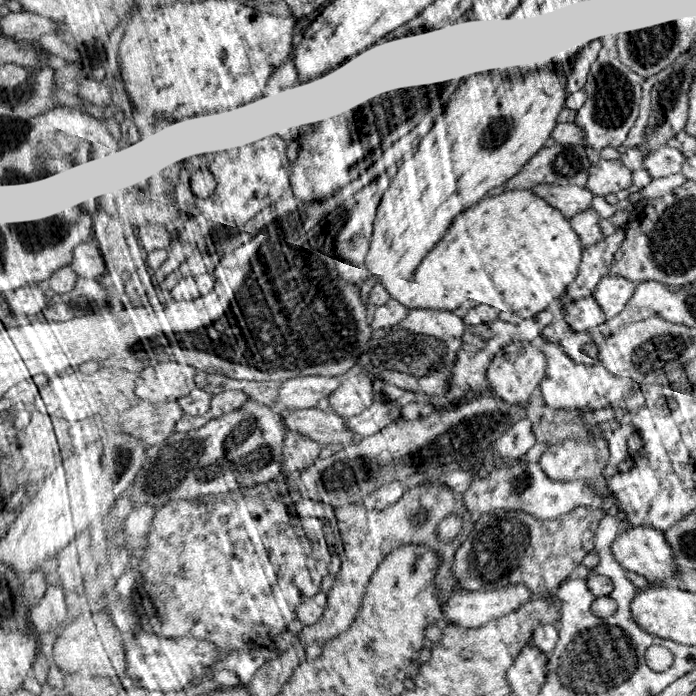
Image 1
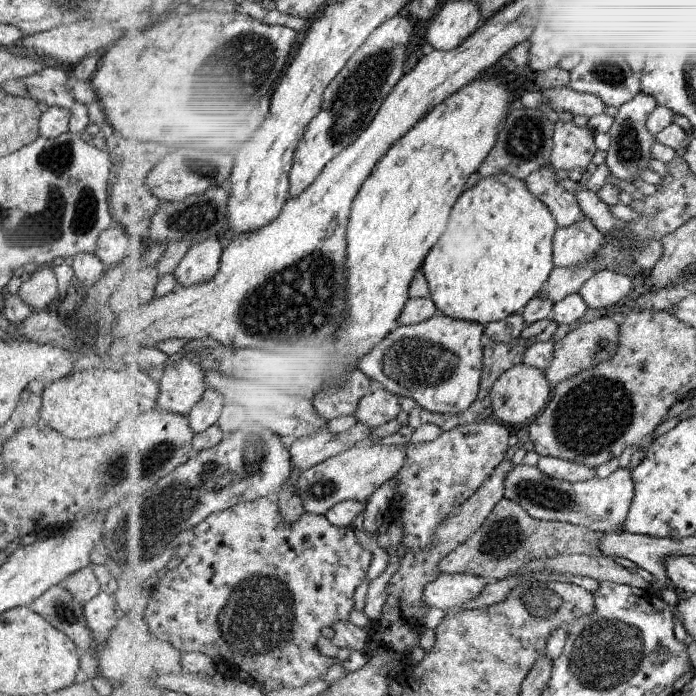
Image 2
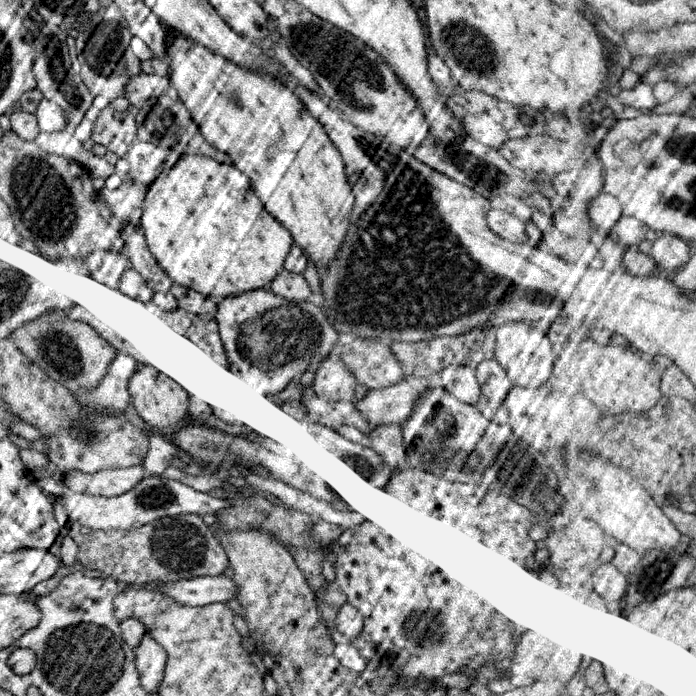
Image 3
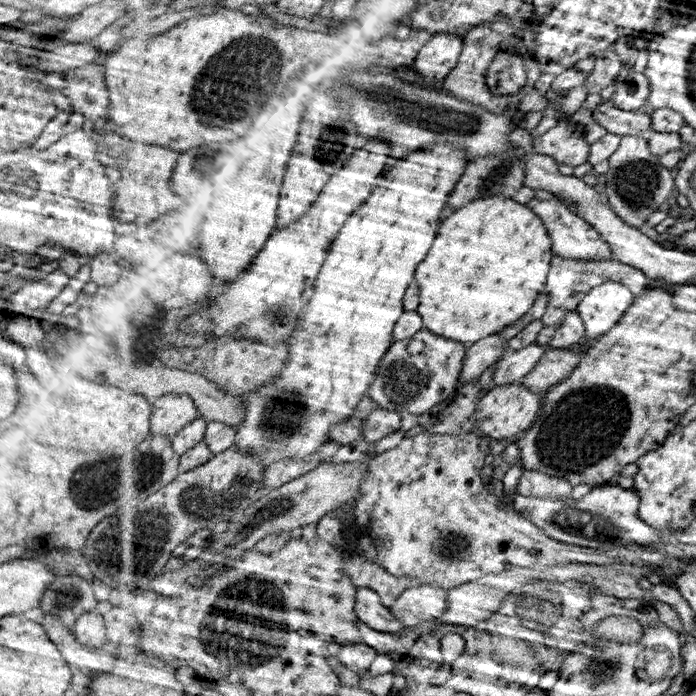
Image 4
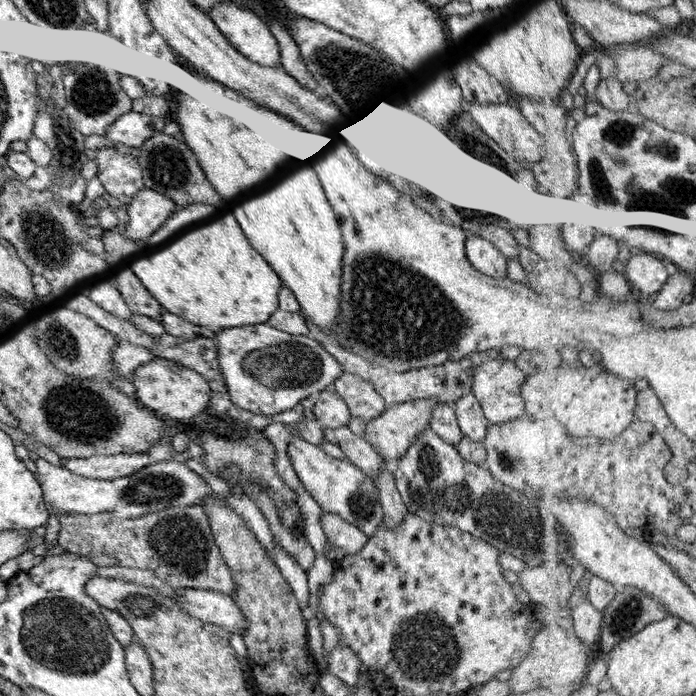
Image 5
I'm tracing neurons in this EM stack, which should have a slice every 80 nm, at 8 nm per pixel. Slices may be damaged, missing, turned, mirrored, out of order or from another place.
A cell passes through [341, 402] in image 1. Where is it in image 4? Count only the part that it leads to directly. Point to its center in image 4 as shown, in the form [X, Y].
[380, 423]

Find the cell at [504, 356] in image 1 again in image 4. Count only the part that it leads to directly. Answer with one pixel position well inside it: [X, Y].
[505, 410]

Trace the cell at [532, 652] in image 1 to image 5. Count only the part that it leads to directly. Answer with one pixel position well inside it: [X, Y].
[137, 661]

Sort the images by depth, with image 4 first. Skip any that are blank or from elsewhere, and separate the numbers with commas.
4, 2, 5, 3, 1

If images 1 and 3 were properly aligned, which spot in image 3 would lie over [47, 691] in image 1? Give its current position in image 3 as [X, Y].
[586, 690]

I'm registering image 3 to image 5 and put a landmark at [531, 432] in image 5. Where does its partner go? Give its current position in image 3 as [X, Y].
[559, 403]

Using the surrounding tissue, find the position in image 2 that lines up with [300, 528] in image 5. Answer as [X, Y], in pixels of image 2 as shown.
[398, 506]

